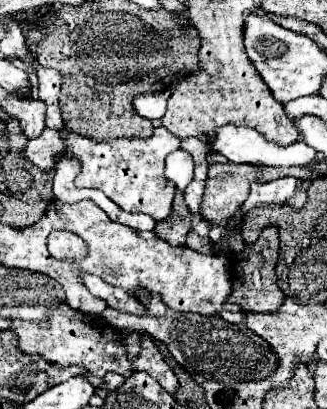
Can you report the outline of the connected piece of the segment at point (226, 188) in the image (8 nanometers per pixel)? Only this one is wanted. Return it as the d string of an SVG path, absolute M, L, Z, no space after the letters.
M215 163L209 167L209 177L205 185L205 195L203 195L203 207L201 215L209 219L211 223L225 223L227 217L231 217L235 211L239 211L239 205L249 197L249 189L253 183L269 183L277 177L291 175L295 179L307 179L311 175L311 165L299 165L299 167L263 167L261 175L229 175L231 167Z

